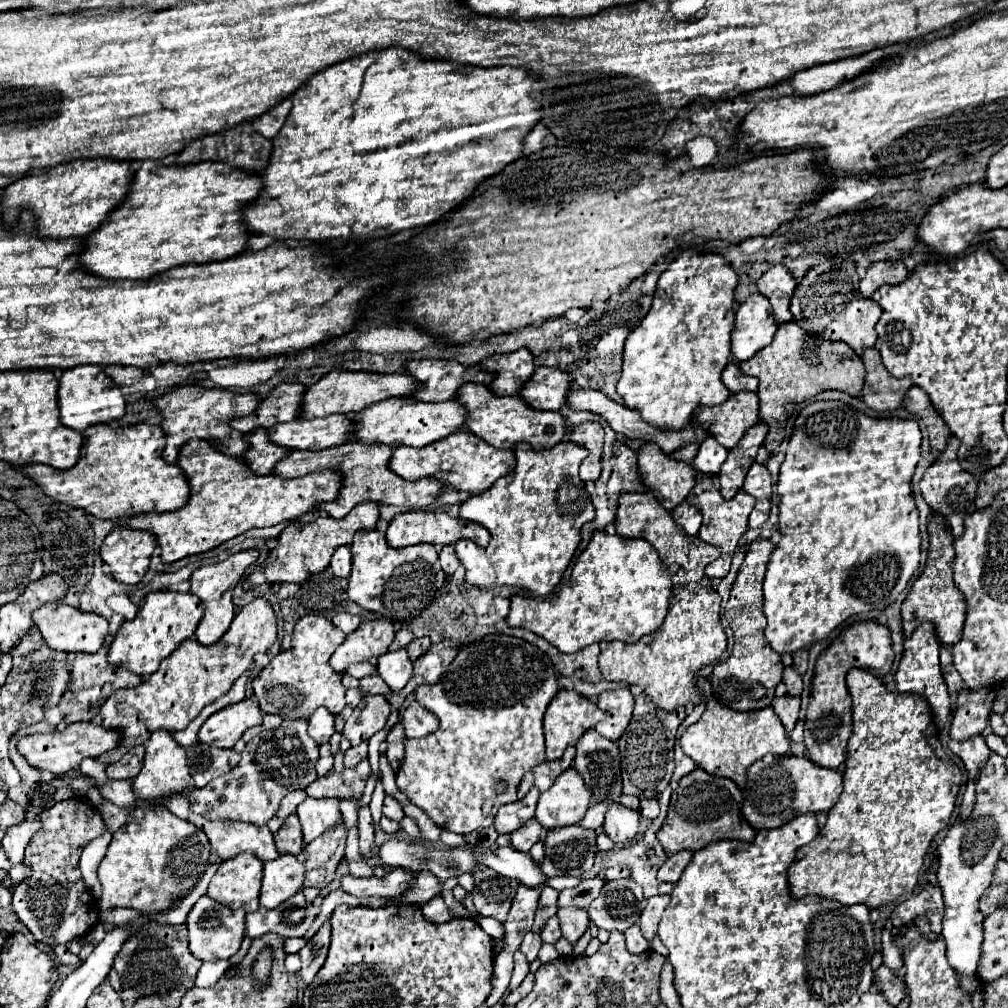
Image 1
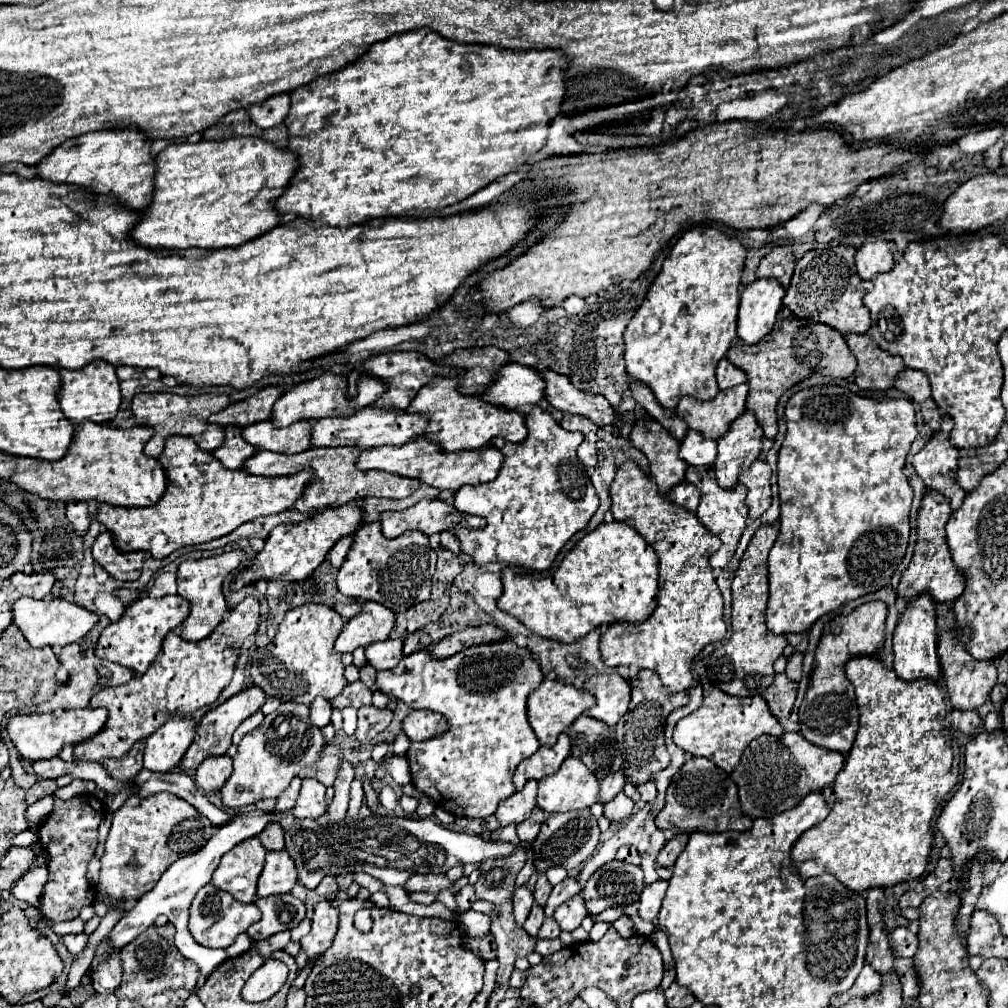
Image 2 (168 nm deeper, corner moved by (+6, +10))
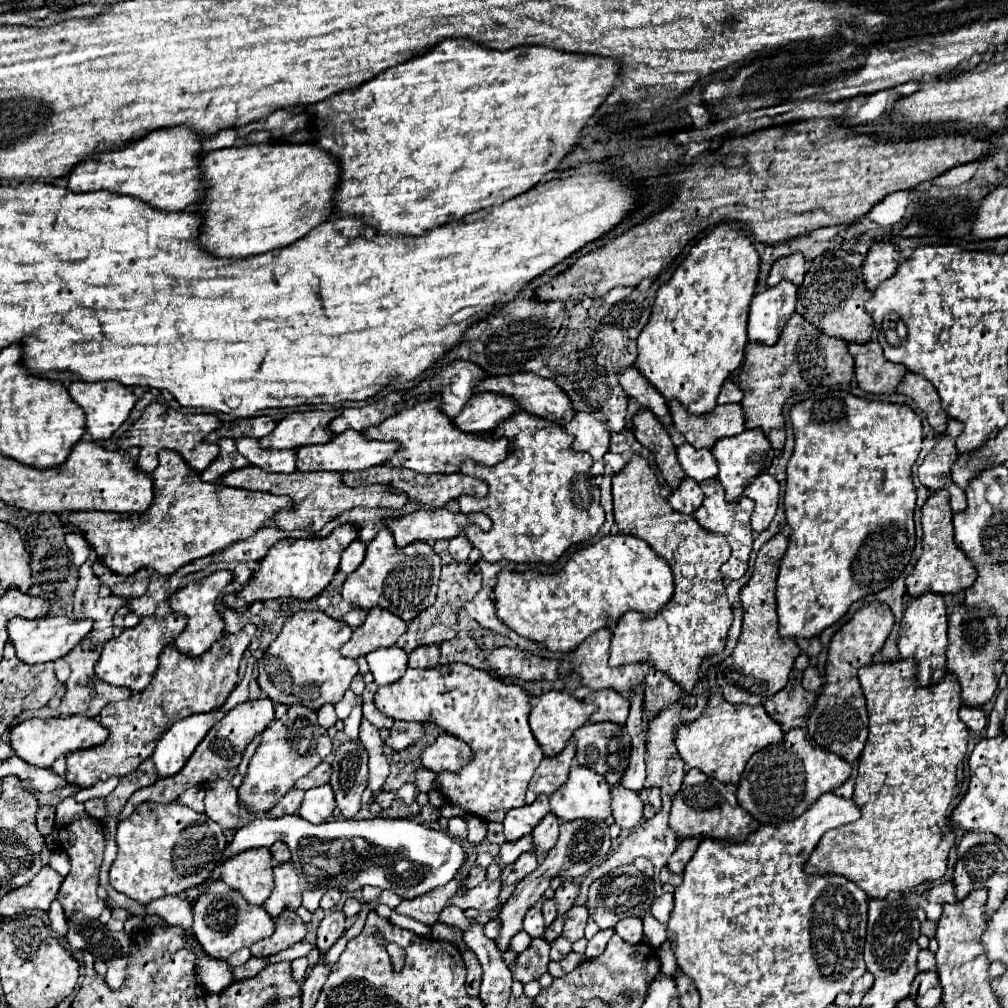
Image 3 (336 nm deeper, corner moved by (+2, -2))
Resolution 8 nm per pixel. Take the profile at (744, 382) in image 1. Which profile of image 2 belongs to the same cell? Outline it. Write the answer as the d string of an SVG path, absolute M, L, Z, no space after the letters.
M723 358L719 364L717 364L717 386L719 390L727 390L727 388L733 388L737 384L743 384L747 378L743 374L743 370L739 370L737 366L733 366L731 362L727 362L727 358Z

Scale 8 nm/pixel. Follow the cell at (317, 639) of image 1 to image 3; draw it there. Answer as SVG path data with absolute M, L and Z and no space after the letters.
M295 612L283 626L281 634L271 642L259 660L259 688L275 704L303 704L319 710L323 704L337 704L349 690L357 674L357 662L339 654L339 648L351 638L351 628L343 620L335 620L325 612Z

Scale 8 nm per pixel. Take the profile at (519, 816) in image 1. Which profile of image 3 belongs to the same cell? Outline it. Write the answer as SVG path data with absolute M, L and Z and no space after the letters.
M539 794L539 798L521 808L513 808L507 812L503 826L505 826L505 838L509 842L519 840L521 836L527 836L533 832L533 828L541 822L541 818L549 812L549 798L545 794Z

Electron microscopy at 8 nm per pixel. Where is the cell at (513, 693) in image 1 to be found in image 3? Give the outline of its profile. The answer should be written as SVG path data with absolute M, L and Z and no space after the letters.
M441 664L427 670L407 668L405 676L393 684L381 686L375 692L375 706L393 720L413 720L413 722L433 722L445 732L453 732L453 736L461 738L471 746L471 760L461 768L461 772L439 772L435 782L443 798L465 812L485 820L485 822L503 822L505 814L511 808L519 808L525 804L525 790L529 780L533 778L539 762L543 760L543 750L533 738L529 730L529 712L531 712L533 696L519 684L503 684L503 680L493 678L489 672L467 666L467 664Z

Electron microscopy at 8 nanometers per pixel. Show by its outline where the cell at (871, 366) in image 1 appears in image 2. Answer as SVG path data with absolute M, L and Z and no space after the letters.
M847 334L847 344L857 358L855 384L861 390L887 390L905 368L901 356L881 350L869 334Z

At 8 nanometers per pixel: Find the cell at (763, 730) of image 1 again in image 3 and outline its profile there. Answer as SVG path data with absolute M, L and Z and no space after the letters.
M711 694L705 712L689 726L679 726L675 732L677 754L685 760L687 768L699 768L703 774L717 778L719 782L737 784L747 760L769 744L783 742L781 726L757 706L735 706L721 698L721 694Z

